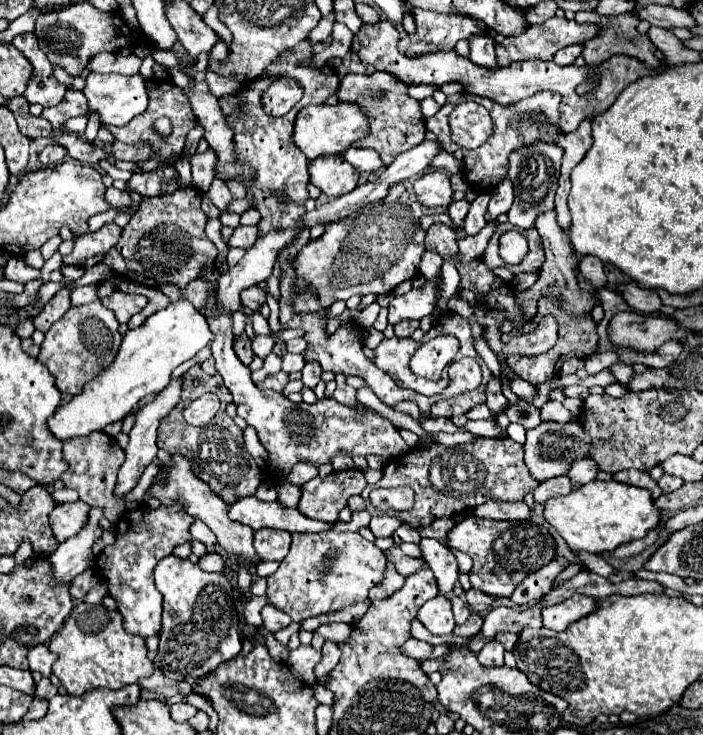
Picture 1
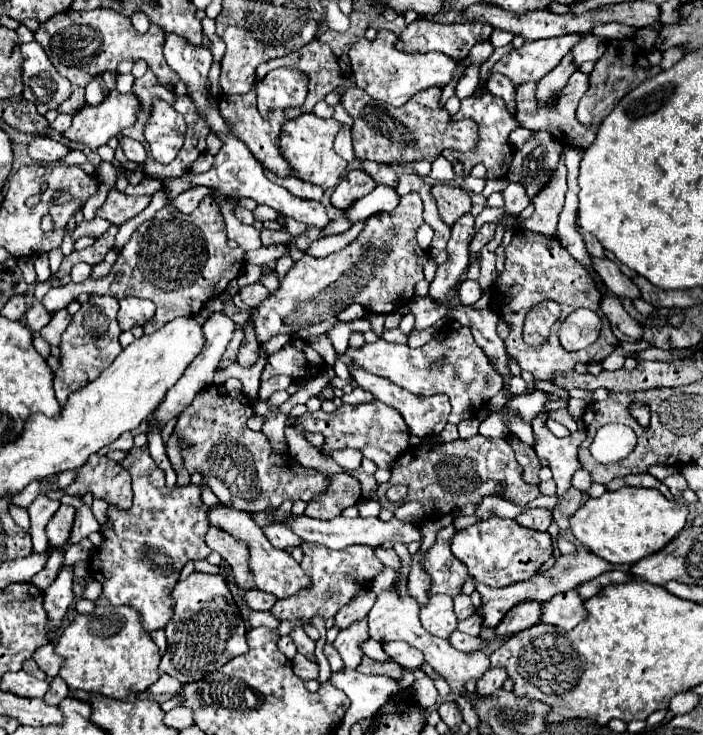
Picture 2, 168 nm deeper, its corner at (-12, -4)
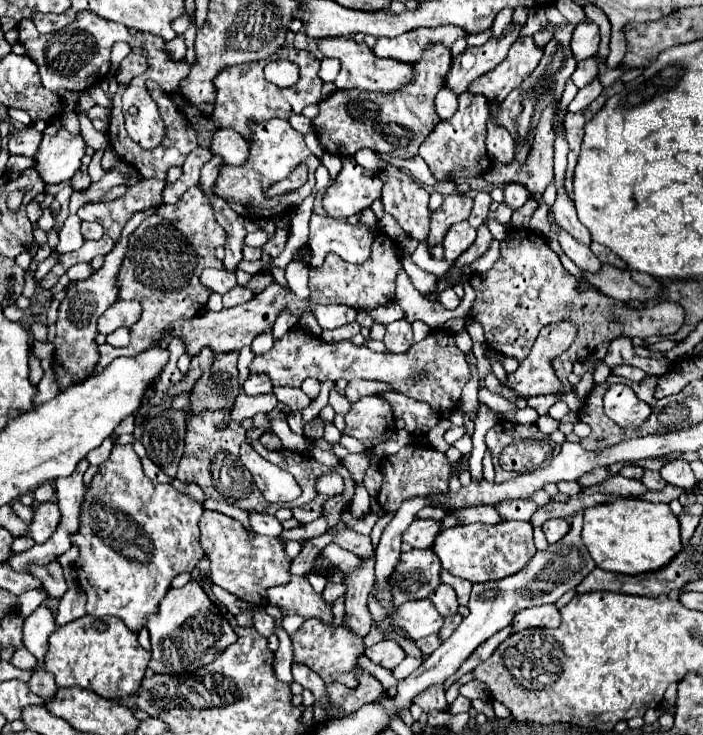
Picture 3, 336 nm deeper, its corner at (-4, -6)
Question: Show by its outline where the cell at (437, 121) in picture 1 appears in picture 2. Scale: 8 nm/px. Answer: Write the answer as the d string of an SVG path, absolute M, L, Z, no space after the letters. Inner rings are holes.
M484 89L480 97L468 97L468 99L464 99L460 111L451 116L453 121L459 121L464 118L476 121L476 125L478 125L478 143L468 153L458 153L456 149L444 149L442 151L442 155L452 163L454 173L460 177L460 171L462 173L470 173L470 169L476 163L482 163L486 167L486 177L488 179L506 177L506 173L510 169L510 163L512 163L512 145L508 141L508 135L510 135L510 131L518 129L518 123L516 123L514 115L508 113L508 109L506 109L506 105L504 105L504 101L500 97L496 97L496 95L492 95L492 93L488 93Z

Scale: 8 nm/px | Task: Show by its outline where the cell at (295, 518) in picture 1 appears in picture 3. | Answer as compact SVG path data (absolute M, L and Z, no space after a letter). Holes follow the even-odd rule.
M414 519L410 527L402 533L402 541L410 543L416 549L432 547L436 535L440 531L440 521L436 519Z

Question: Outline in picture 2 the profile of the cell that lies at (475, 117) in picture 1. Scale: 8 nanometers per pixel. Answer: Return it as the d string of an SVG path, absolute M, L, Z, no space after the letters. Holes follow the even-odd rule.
M350 87L342 105L354 119L352 125L352 145L358 159L370 159L376 163L392 161L434 161L442 149L470 151L476 145L476 125L474 121L452 121L446 107L440 103L440 87L430 87L428 91L416 93L406 105L392 107L388 103L376 103L376 99L364 95L358 87Z

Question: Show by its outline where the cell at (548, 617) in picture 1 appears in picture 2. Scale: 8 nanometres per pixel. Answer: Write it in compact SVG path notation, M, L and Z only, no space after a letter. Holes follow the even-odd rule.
M568 591L564 595L552 597L548 603L542 605L540 623L556 625L562 629L574 629L584 617L584 601L578 597L576 591Z

